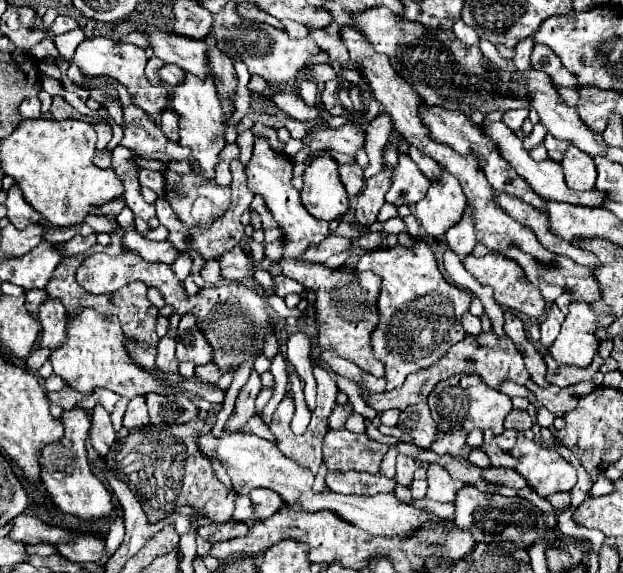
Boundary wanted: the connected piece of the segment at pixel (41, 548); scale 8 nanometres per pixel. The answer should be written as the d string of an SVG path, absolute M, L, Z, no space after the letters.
M40 543L40 544L27 544L26 545L27 552L31 555L39 555L39 556L51 556L57 554L57 550L54 545Z

